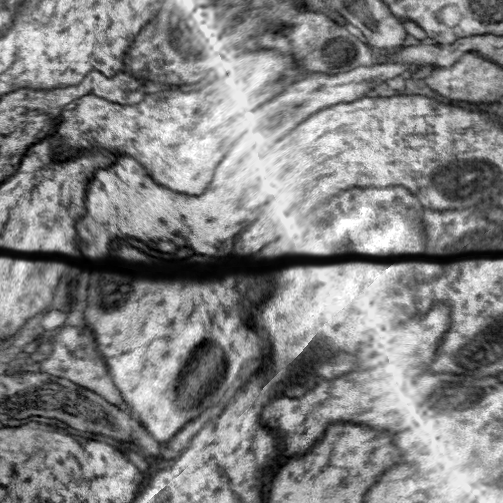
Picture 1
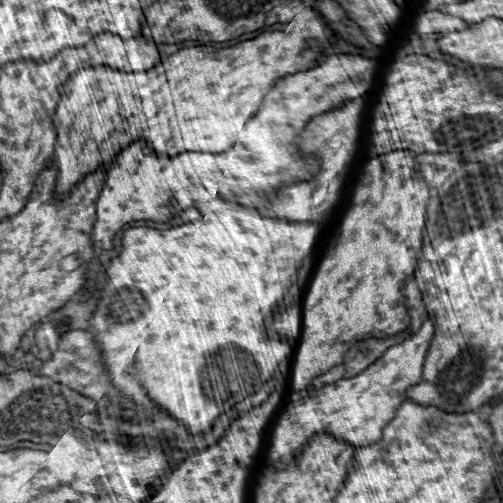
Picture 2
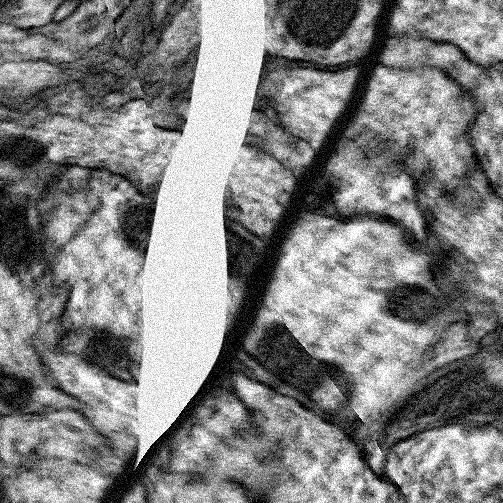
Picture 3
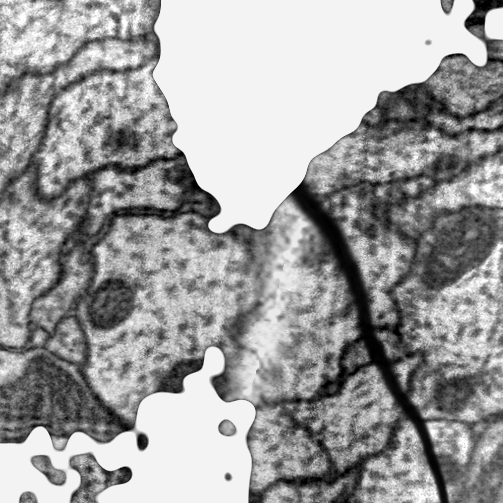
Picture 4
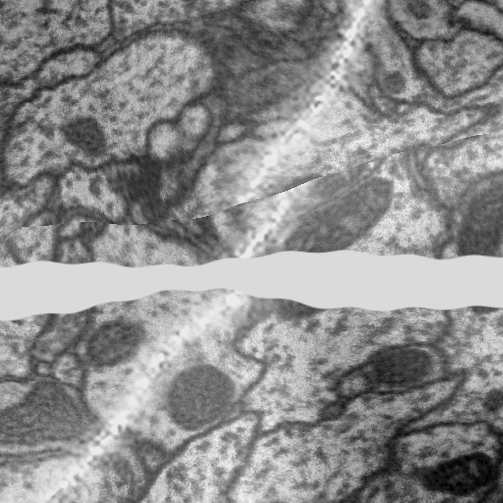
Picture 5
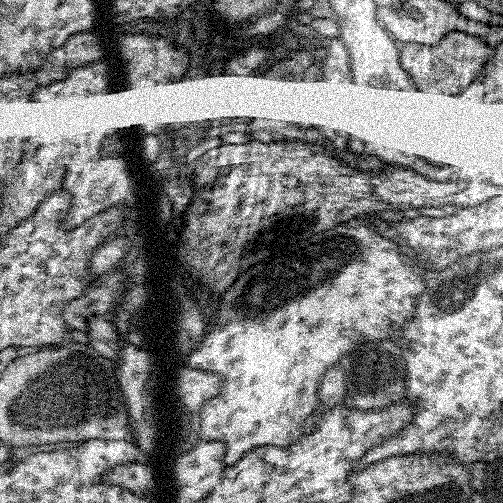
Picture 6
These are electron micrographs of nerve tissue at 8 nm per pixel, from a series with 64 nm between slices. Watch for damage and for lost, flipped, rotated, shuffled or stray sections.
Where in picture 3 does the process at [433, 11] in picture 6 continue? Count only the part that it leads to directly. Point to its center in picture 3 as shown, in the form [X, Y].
[88, 27]

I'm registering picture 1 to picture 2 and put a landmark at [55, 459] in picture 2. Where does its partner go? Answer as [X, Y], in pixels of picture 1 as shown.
[55, 458]

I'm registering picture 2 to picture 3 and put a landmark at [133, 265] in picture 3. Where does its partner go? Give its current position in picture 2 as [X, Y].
[328, 277]

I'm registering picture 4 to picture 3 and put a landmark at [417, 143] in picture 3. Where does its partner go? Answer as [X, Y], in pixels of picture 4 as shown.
[101, 135]

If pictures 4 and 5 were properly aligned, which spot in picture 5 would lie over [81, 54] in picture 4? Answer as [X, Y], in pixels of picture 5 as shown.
[49, 61]

